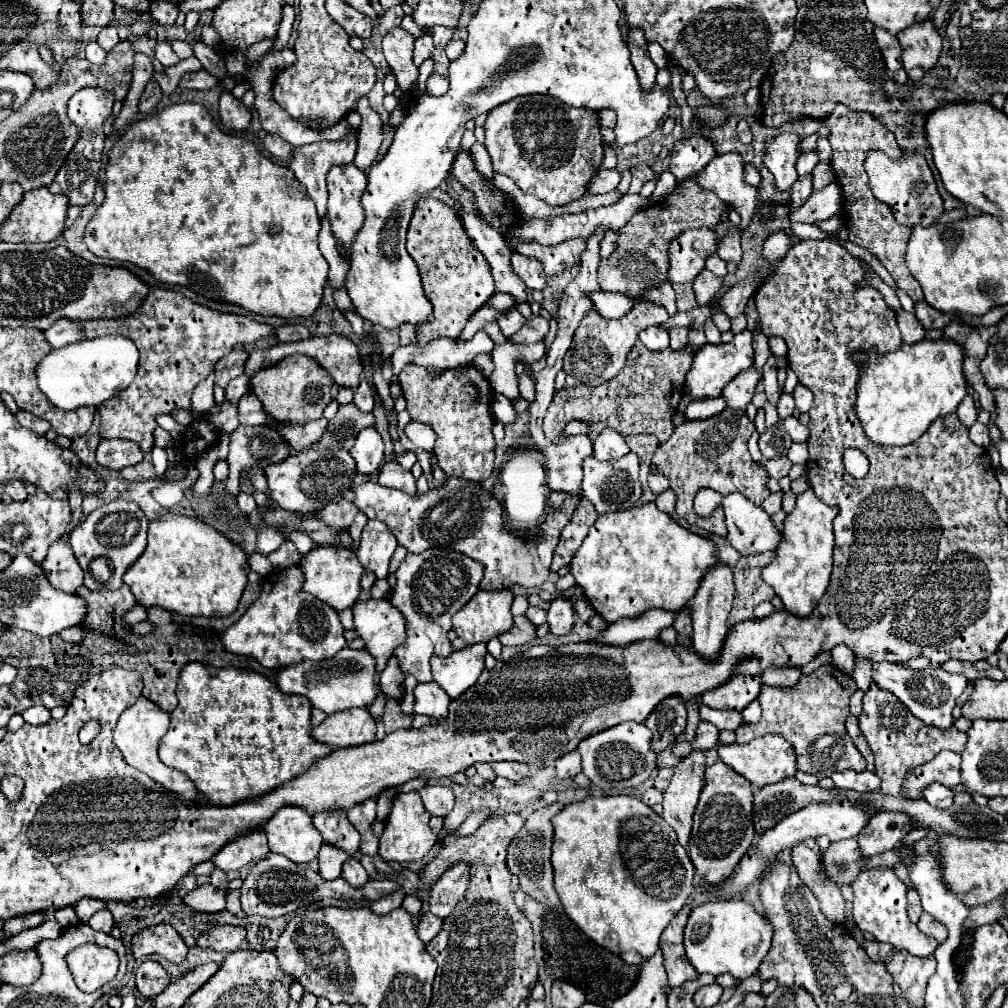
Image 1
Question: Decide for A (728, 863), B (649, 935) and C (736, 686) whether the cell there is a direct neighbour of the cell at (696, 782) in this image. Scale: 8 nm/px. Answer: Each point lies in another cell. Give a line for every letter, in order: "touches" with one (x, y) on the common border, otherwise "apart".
A: touches (696, 807)
B: touches (673, 831)
C: apart

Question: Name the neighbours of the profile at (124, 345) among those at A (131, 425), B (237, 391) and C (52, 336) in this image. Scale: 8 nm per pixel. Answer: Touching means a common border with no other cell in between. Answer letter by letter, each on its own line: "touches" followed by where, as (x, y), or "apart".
A: touches (137, 361)
B: apart
C: touches (68, 344)

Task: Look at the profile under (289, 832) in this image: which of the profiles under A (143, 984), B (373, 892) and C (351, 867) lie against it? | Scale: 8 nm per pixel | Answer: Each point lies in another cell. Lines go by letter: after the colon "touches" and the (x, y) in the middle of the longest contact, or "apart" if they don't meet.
A: apart
B: touches (287, 858)
C: apart

